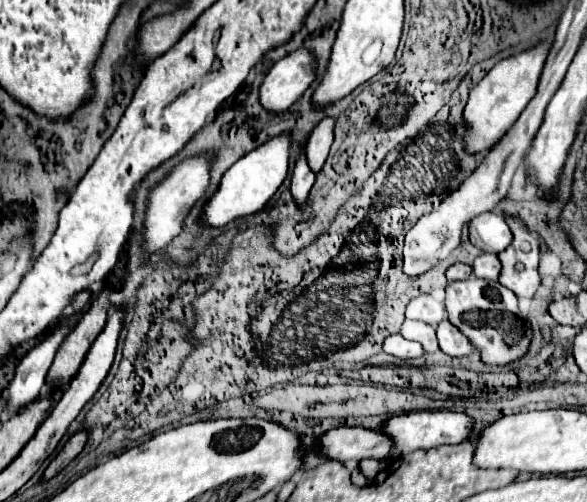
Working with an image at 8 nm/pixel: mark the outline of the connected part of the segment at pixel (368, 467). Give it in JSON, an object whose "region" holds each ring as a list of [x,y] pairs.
{"region":[[[367,458],[367,460],[361,460],[359,468],[361,468],[361,472],[363,472],[367,478],[371,478],[371,480],[373,480],[373,478],[377,476],[377,472],[385,468],[385,462],[377,462],[377,460]]]}

